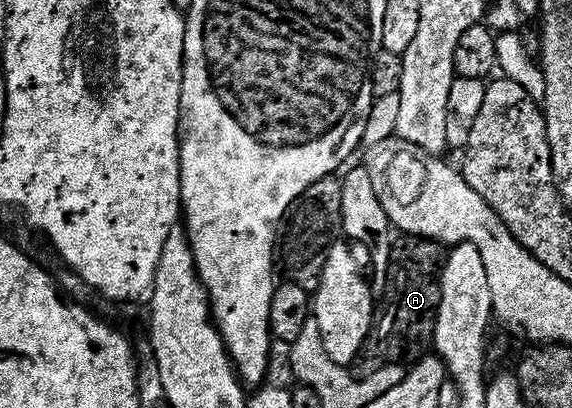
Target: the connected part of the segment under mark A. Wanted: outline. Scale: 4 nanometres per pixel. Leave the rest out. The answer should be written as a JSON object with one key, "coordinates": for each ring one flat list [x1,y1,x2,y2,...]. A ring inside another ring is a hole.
{"coordinates":[[404,235,393,242,390,265,386,268,388,280,384,283,384,300,381,303,379,300,372,328,364,342,363,358,380,367,387,363,408,365,425,350,423,347,427,343,429,346,433,342,442,301,440,278,445,255,445,248,437,240,426,239,423,235]]}

